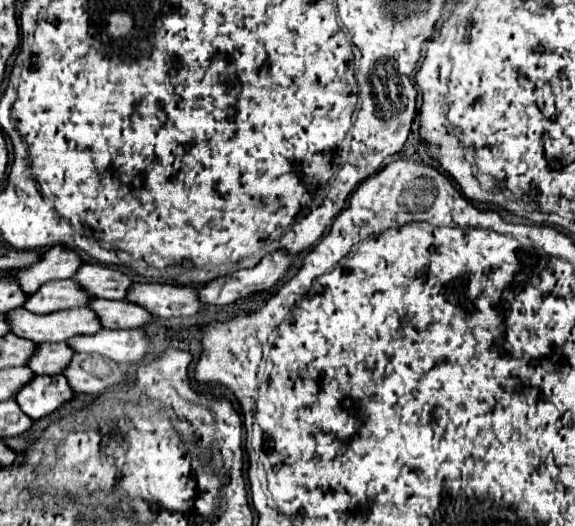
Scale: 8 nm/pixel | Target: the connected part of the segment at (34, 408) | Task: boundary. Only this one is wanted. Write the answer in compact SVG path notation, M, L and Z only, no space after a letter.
M64 374L58 376L36 376L22 392L18 392L18 406L32 420L40 420L60 410L74 400L74 390L70 388Z

